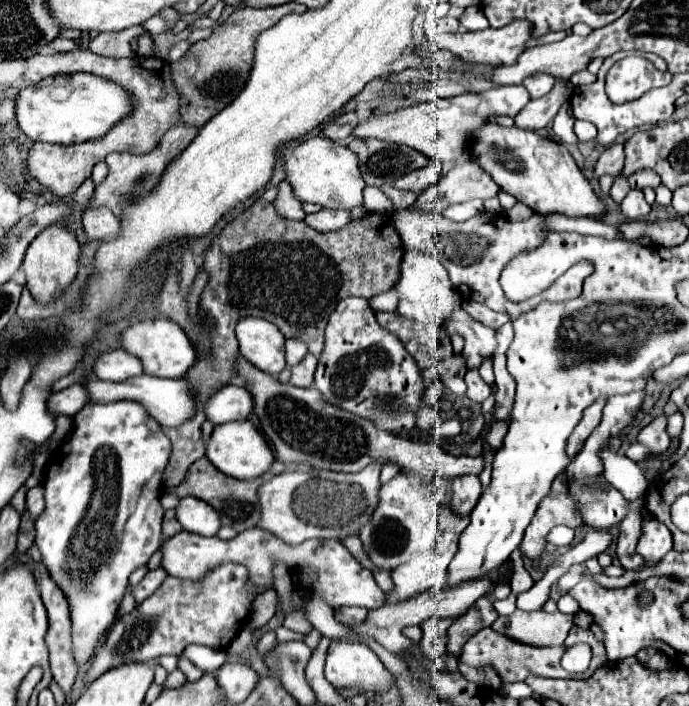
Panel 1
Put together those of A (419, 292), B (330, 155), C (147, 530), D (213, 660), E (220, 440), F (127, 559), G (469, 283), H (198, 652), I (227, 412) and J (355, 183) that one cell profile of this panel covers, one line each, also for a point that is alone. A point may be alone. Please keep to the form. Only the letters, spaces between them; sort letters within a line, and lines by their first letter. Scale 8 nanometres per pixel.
A
B J
C F
D H
E
G
I

